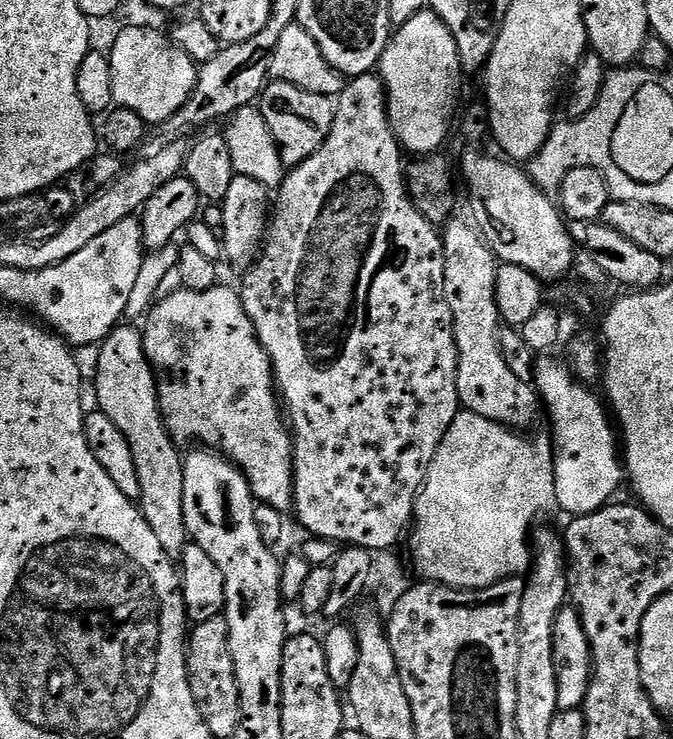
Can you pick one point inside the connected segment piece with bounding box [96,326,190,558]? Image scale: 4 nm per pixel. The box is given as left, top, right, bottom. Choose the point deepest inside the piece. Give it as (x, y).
(125, 383)

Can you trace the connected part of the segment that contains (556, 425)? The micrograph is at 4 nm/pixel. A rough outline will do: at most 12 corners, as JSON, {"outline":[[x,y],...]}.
{"outline":[[567,363],[534,387],[552,423],[556,504],[603,508],[626,480],[613,417]]}

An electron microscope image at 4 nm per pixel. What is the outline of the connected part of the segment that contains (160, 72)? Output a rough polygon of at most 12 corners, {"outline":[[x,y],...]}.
{"outline":[[124,28],[110,51],[113,101],[171,121],[198,65],[167,35]]}

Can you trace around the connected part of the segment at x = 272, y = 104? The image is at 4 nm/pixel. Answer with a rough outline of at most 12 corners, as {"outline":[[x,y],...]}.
{"outline":[[281,80],[258,107],[284,167],[321,148],[336,117],[333,97]]}

